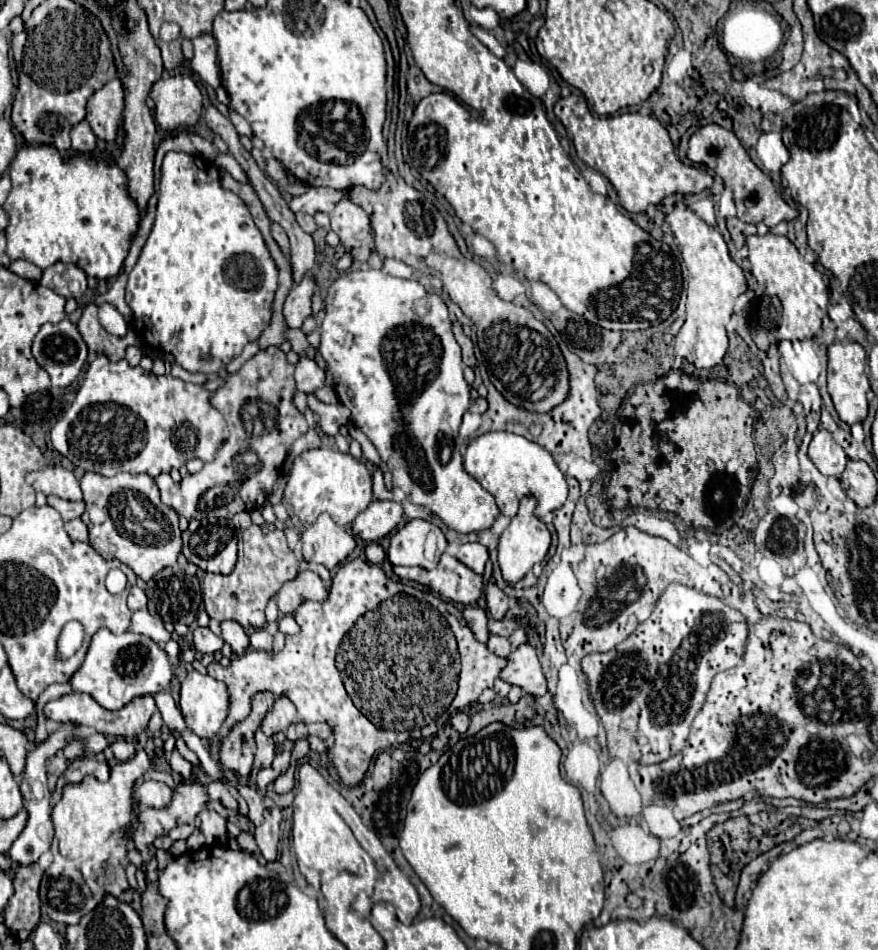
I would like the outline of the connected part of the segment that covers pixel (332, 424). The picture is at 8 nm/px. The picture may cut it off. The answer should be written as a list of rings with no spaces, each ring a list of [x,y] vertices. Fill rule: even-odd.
[[[309,394],[307,404],[319,416],[319,426],[327,436],[335,436],[343,424],[349,424],[349,418],[351,421],[350,410],[341,402],[335,406],[329,406],[329,404],[323,404],[321,400],[317,400],[313,394]]]

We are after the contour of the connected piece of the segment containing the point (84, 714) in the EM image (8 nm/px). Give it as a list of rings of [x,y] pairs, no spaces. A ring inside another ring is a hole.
[[[69,694],[69,696],[61,696],[57,700],[51,700],[45,704],[43,714],[45,718],[55,720],[57,724],[75,724],[75,726],[91,726],[97,732],[105,734],[105,736],[121,736],[121,738],[133,738],[139,736],[145,728],[147,722],[151,718],[151,714],[155,712],[155,700],[153,698],[135,698],[129,706],[121,708],[121,710],[107,710],[103,708],[95,698],[91,698],[89,694]]]

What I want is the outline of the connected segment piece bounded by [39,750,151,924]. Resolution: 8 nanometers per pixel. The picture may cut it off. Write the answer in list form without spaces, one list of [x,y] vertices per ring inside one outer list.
[[[141,750],[127,762],[113,762],[109,768],[109,780],[99,782],[93,776],[85,776],[79,784],[67,784],[63,790],[63,798],[53,808],[53,824],[55,824],[55,838],[51,852],[55,856],[49,870],[43,874],[39,898],[41,898],[41,912],[45,912],[53,922],[61,924],[77,924],[85,914],[89,914],[97,904],[103,902],[105,896],[115,896],[119,902],[133,902],[133,890],[125,878],[125,868],[129,866],[127,852],[131,838],[129,828],[133,826],[133,786],[135,782],[151,768],[149,756]]]

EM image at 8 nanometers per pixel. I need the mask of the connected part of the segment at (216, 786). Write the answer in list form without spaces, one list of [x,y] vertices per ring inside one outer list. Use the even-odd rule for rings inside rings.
[[[213,780],[209,786],[207,786],[207,794],[211,800],[219,800],[227,810],[235,810],[237,808],[237,800],[231,796],[231,792],[227,790],[227,786],[219,780]]]

